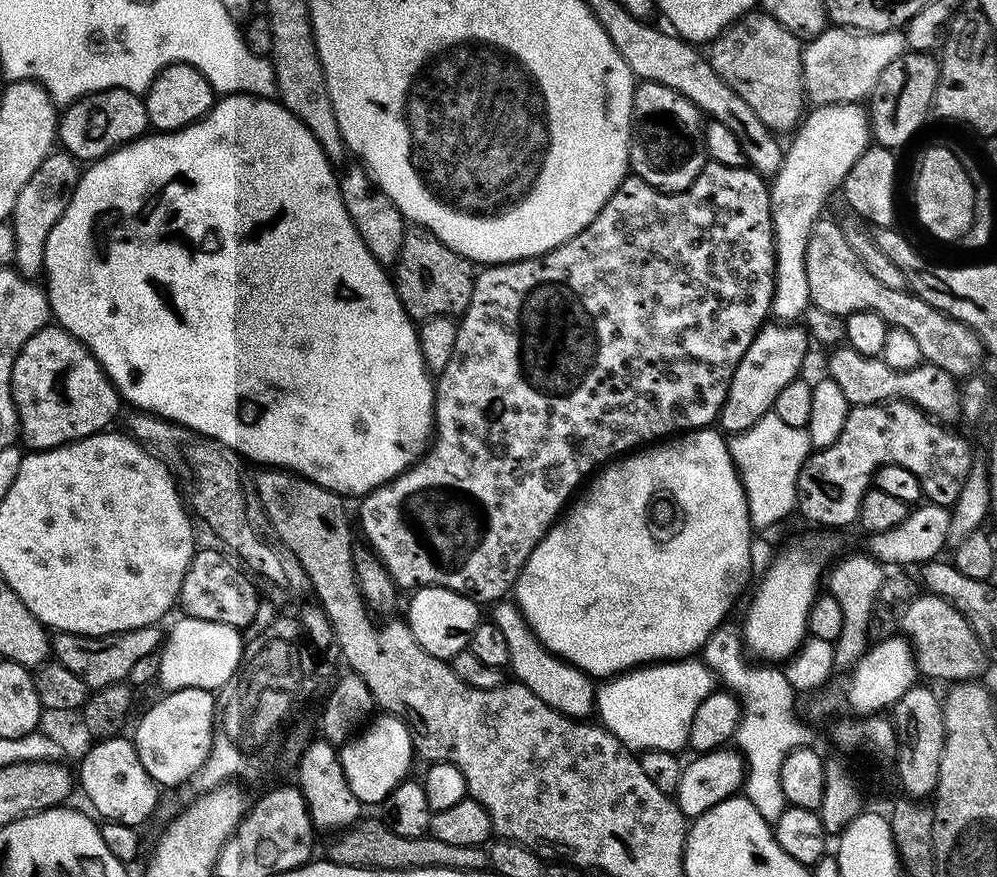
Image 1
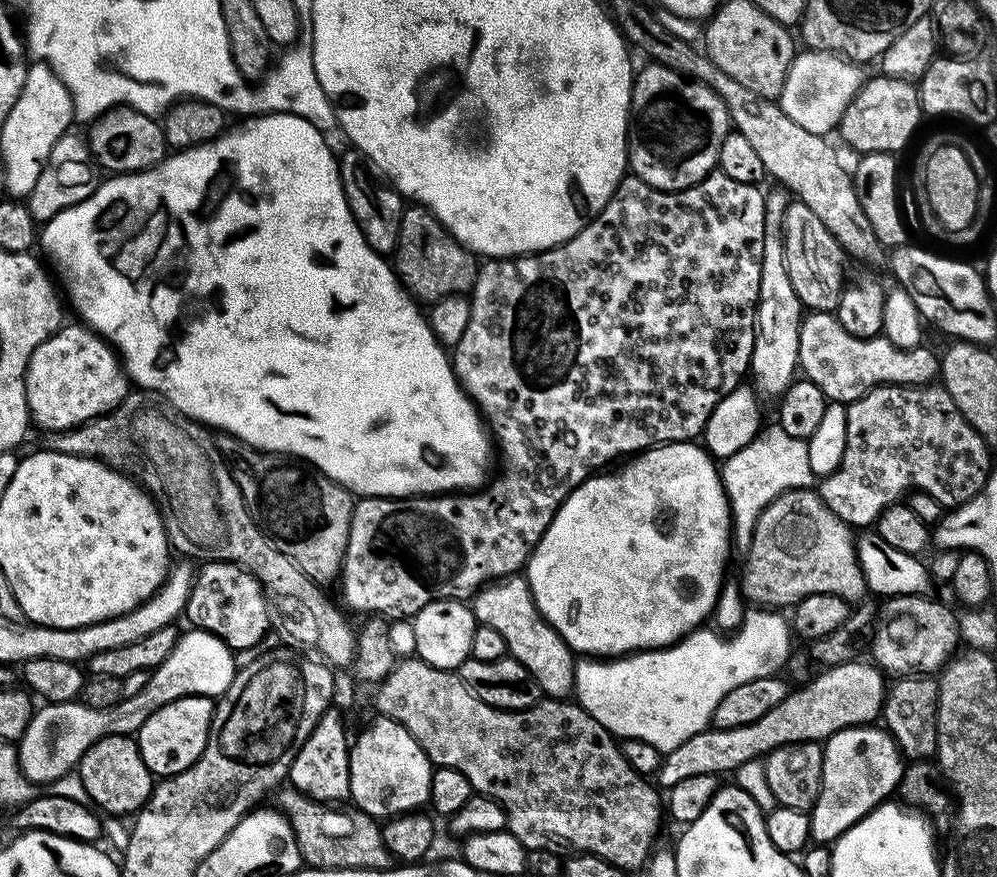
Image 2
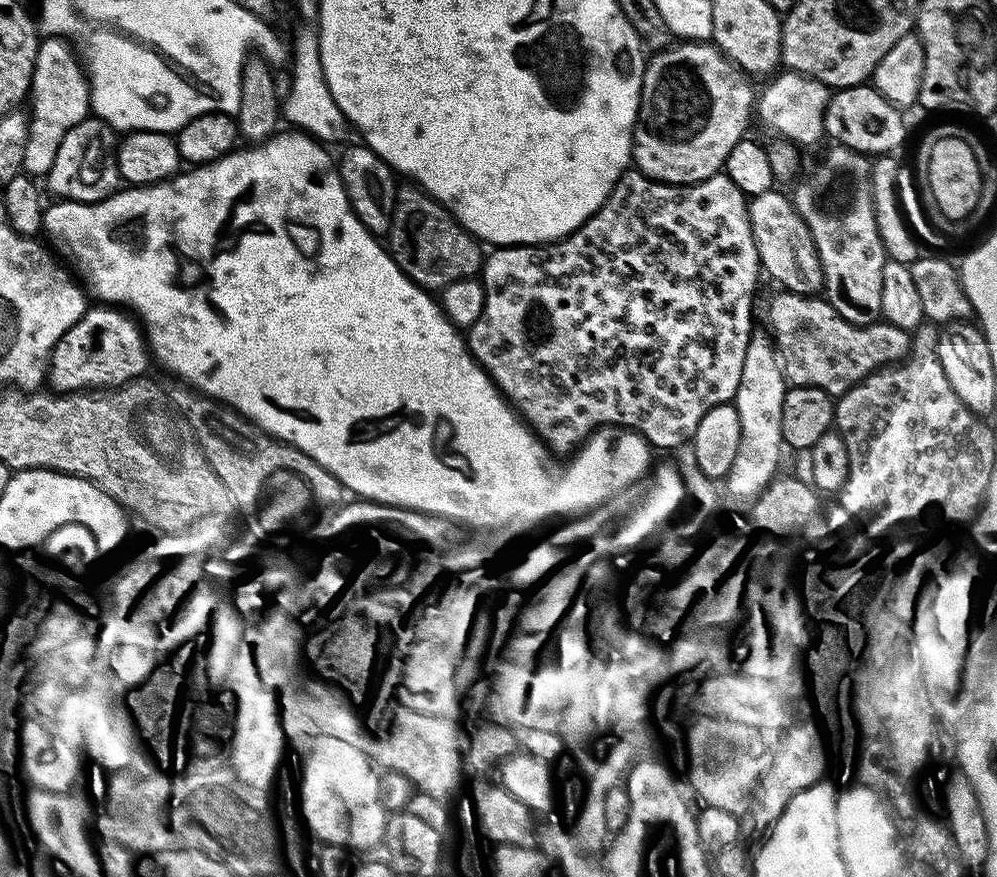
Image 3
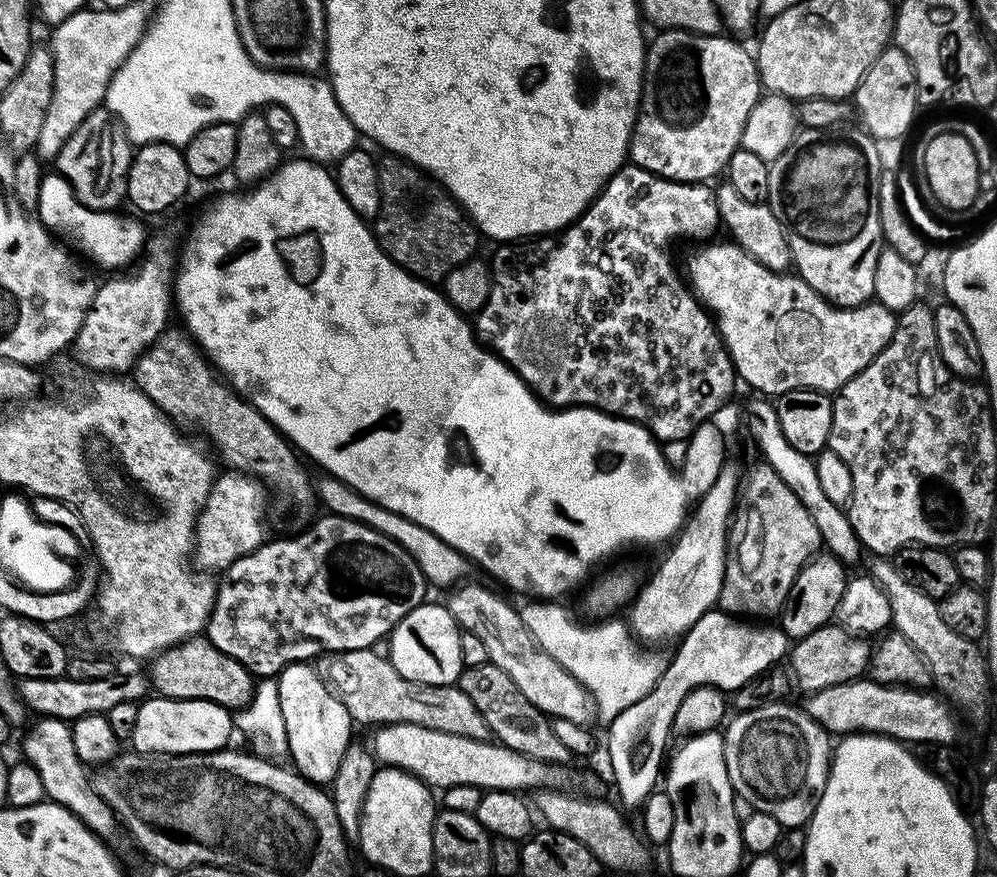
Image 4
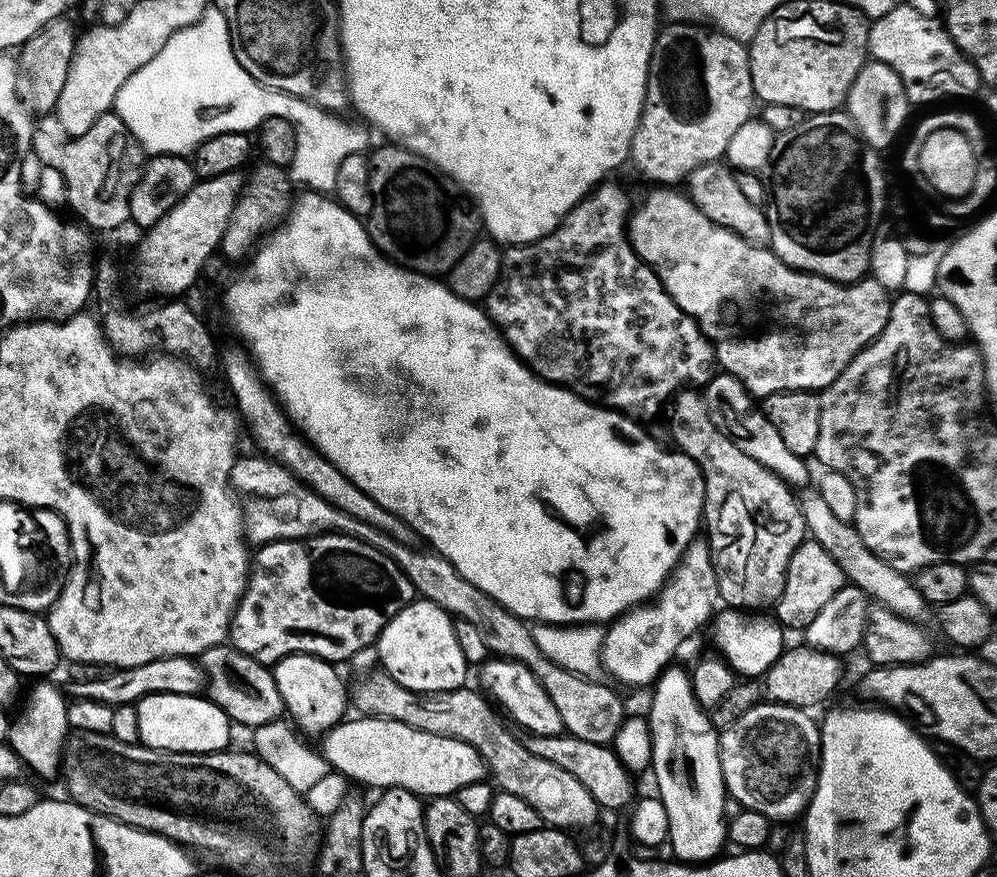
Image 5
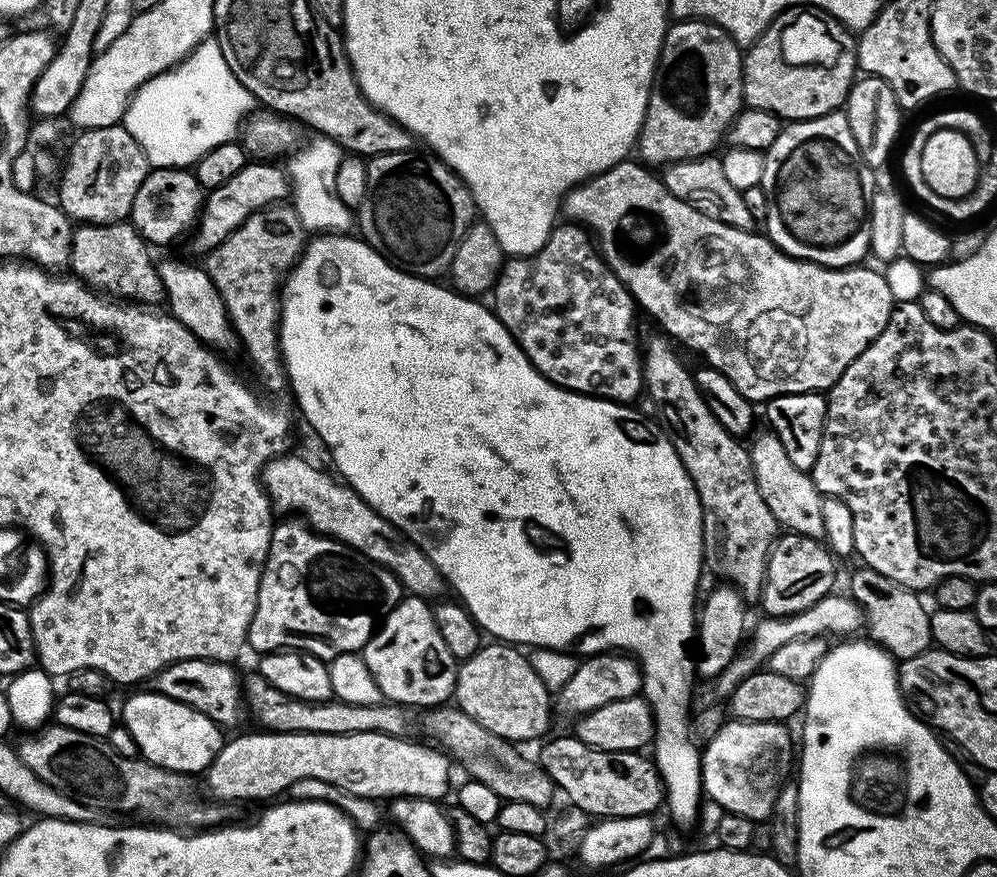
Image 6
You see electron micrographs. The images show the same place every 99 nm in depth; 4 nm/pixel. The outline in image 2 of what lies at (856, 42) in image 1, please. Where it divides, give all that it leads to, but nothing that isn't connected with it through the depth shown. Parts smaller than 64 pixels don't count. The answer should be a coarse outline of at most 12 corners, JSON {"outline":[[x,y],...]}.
{"outline":[[797,51],[778,97],[802,130],[839,129],[865,82],[835,52]]}

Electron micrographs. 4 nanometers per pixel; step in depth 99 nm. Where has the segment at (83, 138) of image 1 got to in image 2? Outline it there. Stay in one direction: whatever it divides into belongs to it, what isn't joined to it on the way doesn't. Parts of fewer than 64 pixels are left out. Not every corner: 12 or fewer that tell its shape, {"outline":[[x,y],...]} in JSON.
{"outline":[[133,108],[91,121],[92,158],[108,174],[141,172],[170,152],[163,123]]}

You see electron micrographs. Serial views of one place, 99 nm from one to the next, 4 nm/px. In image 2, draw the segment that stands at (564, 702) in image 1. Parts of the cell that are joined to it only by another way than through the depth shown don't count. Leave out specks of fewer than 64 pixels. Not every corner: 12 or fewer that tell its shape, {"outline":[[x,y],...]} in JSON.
{"outline":[[523,575],[471,597],[477,625],[545,697],[573,695],[577,657]]}

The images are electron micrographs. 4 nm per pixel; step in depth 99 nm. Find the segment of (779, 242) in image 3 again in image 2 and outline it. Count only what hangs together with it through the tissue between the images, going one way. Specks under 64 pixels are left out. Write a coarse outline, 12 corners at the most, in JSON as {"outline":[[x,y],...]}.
{"outline":[[810,206],[784,210],[786,270],[801,305],[832,312],[840,243]]}

